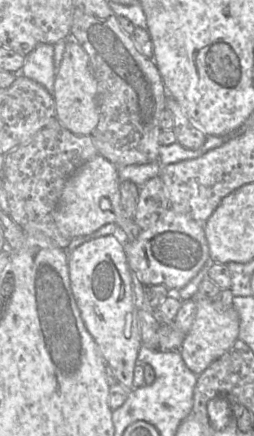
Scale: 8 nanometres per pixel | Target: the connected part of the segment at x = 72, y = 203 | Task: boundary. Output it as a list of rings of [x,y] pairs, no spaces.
[[[99,153],[79,166],[67,179],[53,211],[53,219],[60,233],[67,238],[89,235],[108,223],[117,224],[130,241],[135,240],[142,231],[134,219],[125,215],[121,207],[120,179],[116,167]]]

